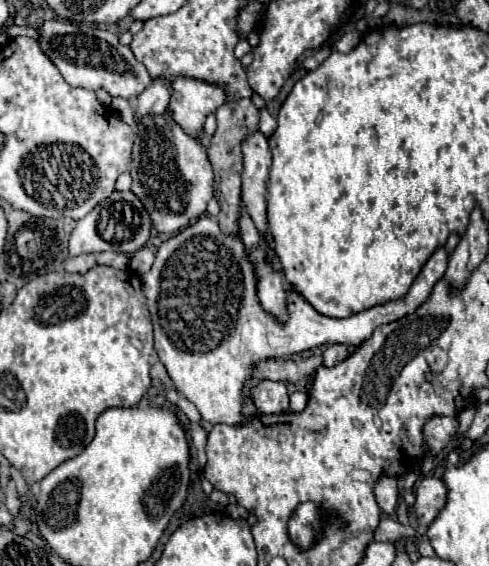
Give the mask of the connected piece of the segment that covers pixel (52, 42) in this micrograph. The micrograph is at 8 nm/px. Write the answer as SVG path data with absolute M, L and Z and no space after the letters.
M44 20L38 28L38 44L70 86L88 90L104 88L110 96L122 96L128 100L138 96L152 82L148 70L134 58L128 46L118 42L118 36L112 32L92 26L78 26L72 22Z

